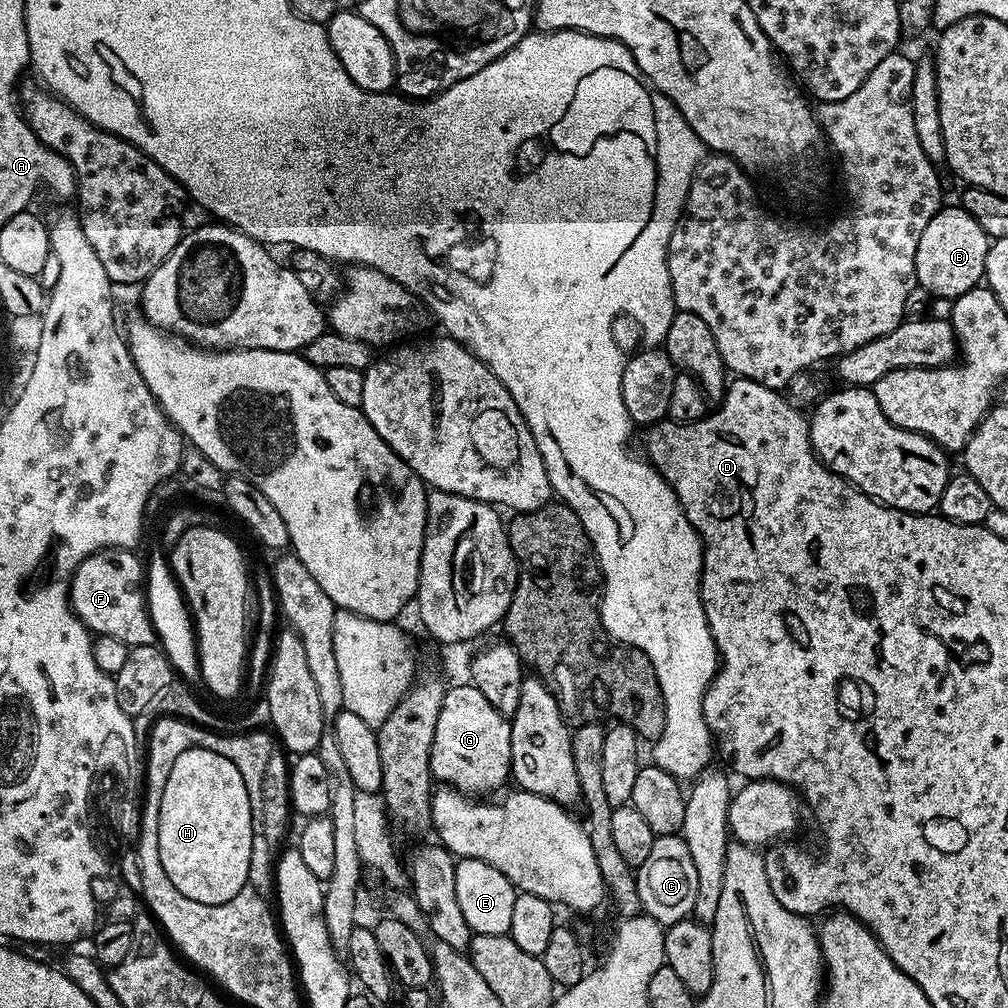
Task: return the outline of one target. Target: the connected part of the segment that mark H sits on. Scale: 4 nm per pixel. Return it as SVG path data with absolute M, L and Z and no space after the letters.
M191 748L178 754L178 758L174 758L174 766L170 766L168 771L166 790L162 790L158 838L162 870L166 870L170 882L174 882L186 898L194 898L194 902L230 902L230 898L248 884L249 839L248 795L246 782L240 780L238 766L214 750Z

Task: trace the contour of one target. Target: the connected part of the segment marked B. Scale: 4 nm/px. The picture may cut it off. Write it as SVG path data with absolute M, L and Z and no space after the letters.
M959 206L941 207L939 212L930 218L922 238L918 238L916 255L916 283L922 289L933 292L936 296L955 298L966 294L966 290L977 287L984 280L984 267L990 237Z

